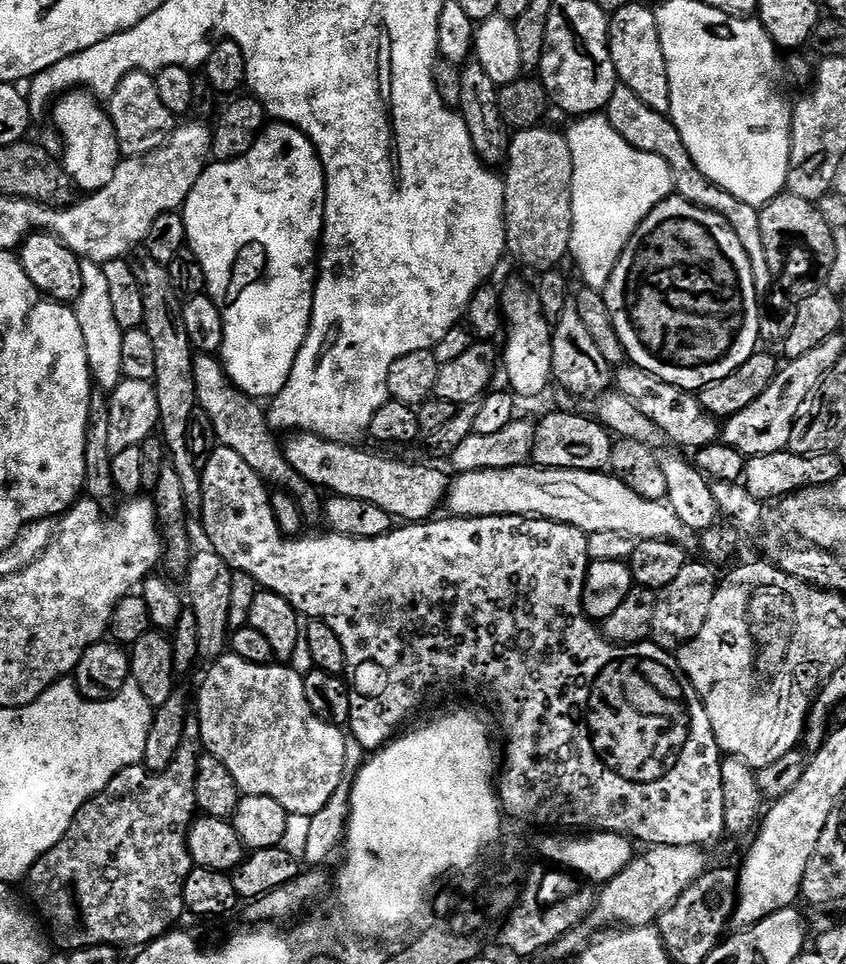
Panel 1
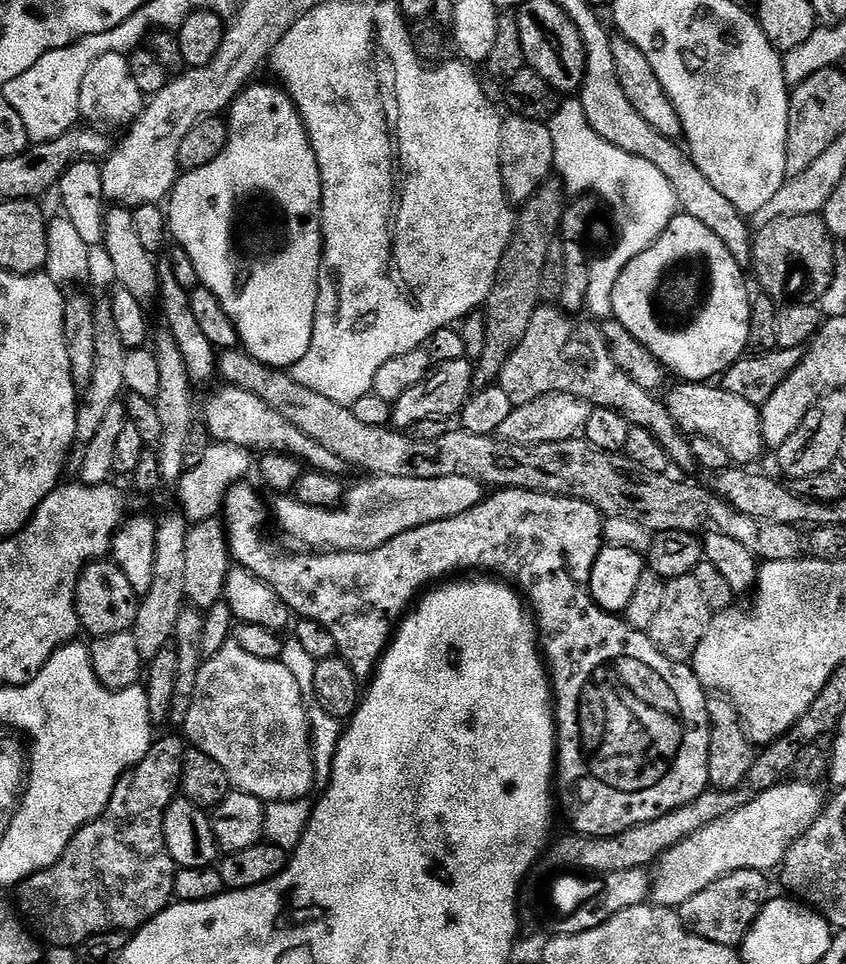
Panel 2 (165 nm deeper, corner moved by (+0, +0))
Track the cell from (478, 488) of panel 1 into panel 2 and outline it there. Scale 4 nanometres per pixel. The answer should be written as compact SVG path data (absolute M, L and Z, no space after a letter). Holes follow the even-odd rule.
M372 476L361 484L347 489L342 503L334 508L319 508L303 504L295 495L279 497L274 508L274 520L293 540L308 550L331 550L333 552L369 552L406 530L426 526L446 518L454 518L480 504L485 489L474 478L451 476L450 478L394 478Z

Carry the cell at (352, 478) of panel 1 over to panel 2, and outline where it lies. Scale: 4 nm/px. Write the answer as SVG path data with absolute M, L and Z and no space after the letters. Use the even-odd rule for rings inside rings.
M220 386L220 389L205 404L203 401L202 424L203 420L209 434L212 435L211 439L221 444L242 446L256 454L285 452L317 472L340 474L346 468L345 461L332 454L330 450L326 450L322 442L314 442L310 434L302 434L302 430L298 430L294 422L282 418L282 414L278 414L274 406L266 406L266 402L258 398L258 394L250 394L241 388Z

